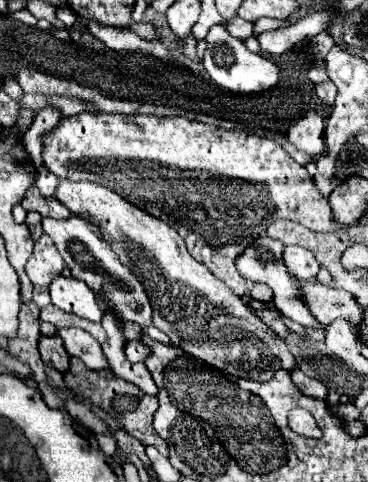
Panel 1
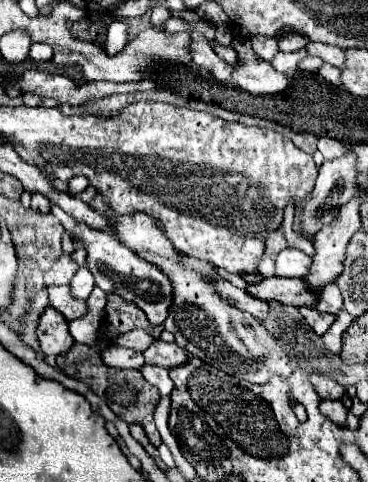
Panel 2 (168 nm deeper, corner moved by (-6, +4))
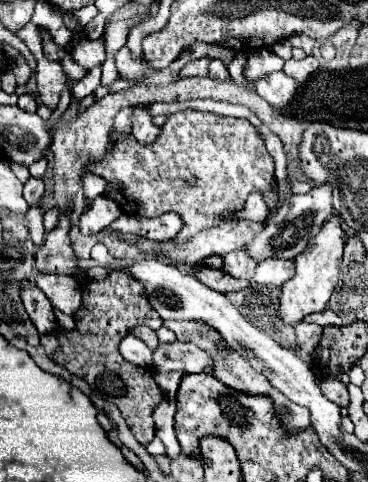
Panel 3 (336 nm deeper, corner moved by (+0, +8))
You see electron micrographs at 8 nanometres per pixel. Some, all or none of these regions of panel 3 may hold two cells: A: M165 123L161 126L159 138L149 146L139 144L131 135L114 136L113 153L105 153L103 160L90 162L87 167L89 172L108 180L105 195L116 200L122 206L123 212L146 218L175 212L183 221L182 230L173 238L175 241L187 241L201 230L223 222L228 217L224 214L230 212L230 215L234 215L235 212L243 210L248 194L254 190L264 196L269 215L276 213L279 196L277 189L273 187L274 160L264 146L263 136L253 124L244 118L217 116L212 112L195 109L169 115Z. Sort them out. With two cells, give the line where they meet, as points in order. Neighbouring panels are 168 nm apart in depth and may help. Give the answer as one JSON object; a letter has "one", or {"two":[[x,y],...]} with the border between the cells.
{"A":"one"}

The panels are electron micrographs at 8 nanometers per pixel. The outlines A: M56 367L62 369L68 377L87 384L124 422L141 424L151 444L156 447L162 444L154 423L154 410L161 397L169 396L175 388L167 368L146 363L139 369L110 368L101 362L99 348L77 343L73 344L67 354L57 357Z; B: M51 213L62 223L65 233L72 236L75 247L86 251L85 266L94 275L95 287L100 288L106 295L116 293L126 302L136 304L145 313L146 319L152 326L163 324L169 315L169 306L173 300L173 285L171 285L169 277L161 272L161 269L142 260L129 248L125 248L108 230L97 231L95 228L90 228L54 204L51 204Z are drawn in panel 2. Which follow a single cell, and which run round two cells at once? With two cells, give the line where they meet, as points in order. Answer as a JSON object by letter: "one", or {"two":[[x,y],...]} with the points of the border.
{"A":{"two":[[139,369],[141,375],[158,390],[161,396]]},"B":"one"}

